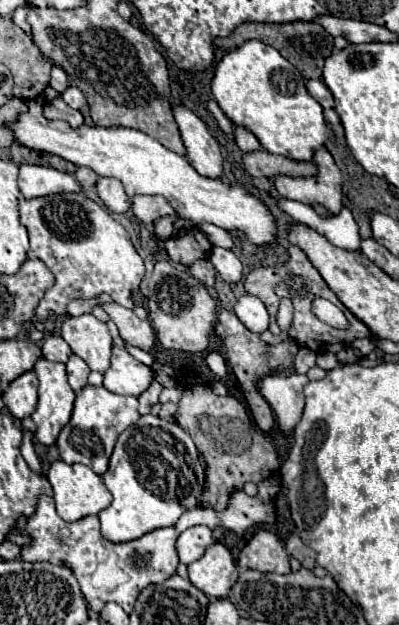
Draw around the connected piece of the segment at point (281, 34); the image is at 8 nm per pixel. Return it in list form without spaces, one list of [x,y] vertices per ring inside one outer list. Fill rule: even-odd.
[[[296,20],[296,22],[284,22],[284,24],[246,22],[246,24],[240,24],[228,38],[216,38],[214,46],[224,48],[224,50],[232,50],[232,48],[242,46],[242,42],[246,42],[250,38],[258,38],[258,40],[274,46],[288,62],[292,62],[300,70],[300,74],[304,78],[320,78],[324,60],[332,54],[332,48],[334,48],[334,38],[316,20],[312,20],[312,22]]]

